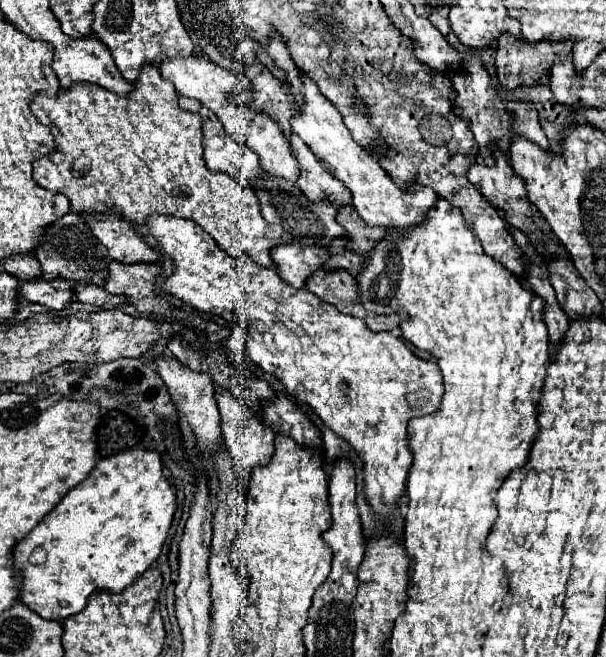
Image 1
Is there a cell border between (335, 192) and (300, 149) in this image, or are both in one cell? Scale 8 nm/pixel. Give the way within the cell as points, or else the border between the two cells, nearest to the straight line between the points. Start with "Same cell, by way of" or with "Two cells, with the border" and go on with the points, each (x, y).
Same cell, by way of (315, 174)

